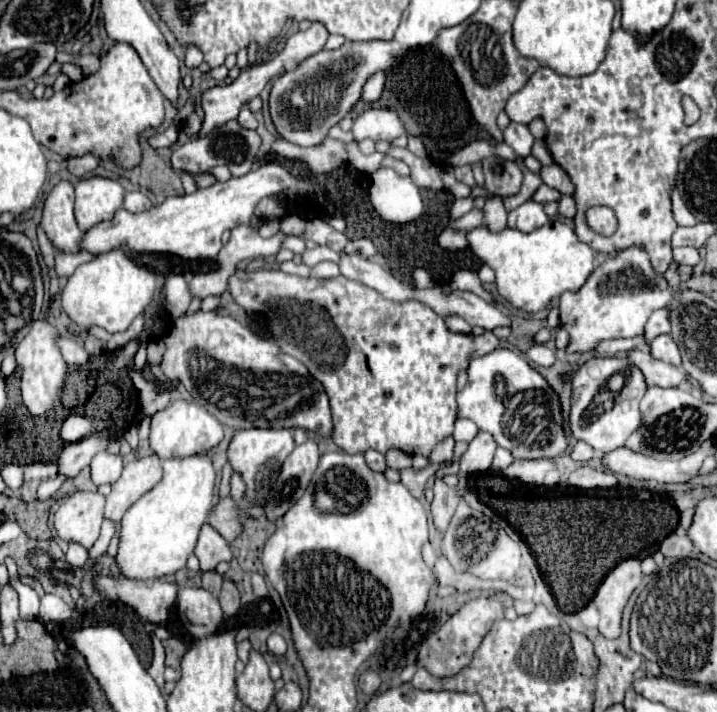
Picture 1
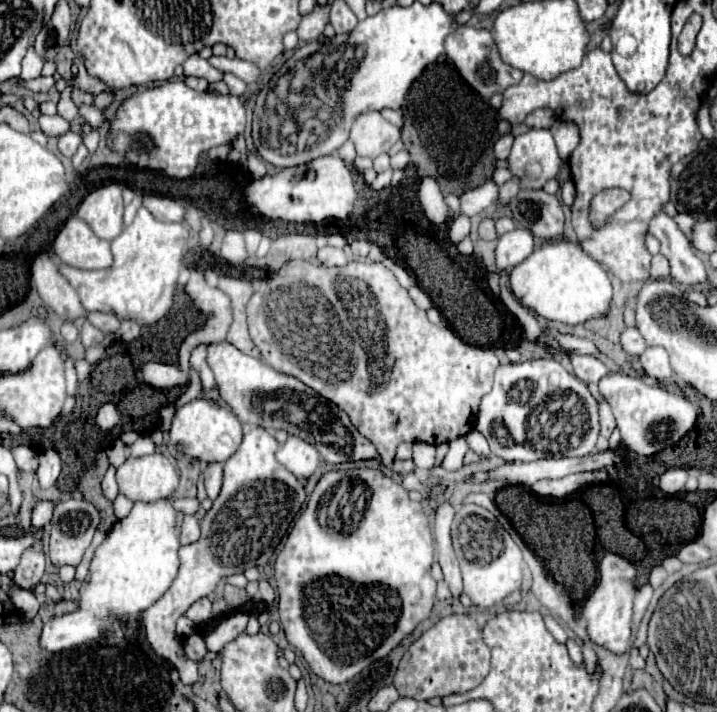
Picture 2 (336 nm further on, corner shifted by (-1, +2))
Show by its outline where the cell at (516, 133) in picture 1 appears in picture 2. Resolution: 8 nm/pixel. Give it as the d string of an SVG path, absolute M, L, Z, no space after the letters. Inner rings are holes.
M536 128L516 136L506 162L512 178L518 178L520 190L542 190L548 180L556 178L562 164L550 130Z

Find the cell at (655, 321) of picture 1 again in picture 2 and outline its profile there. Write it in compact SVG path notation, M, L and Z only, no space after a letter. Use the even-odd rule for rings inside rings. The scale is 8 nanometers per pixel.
M626 328L622 332L620 346L626 354L636 354L636 356L640 356L646 350L646 342L644 342L644 338L640 336L640 332L636 328Z

